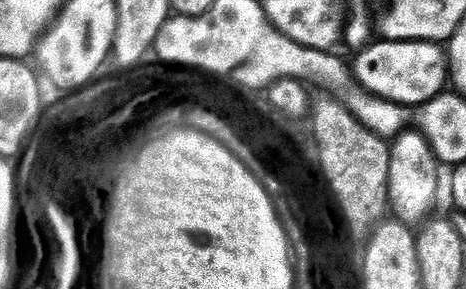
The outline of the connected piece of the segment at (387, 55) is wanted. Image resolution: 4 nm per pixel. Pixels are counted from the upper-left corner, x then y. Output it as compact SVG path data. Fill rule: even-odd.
M378 41L364 45L360 49L364 50L353 63L354 81L368 93L387 102L396 102L404 108L418 108L444 93L449 82L449 67L442 45L433 42Z

